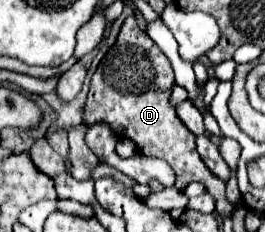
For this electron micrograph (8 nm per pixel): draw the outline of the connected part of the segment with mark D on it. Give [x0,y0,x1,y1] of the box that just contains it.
[84,16,234,216]

